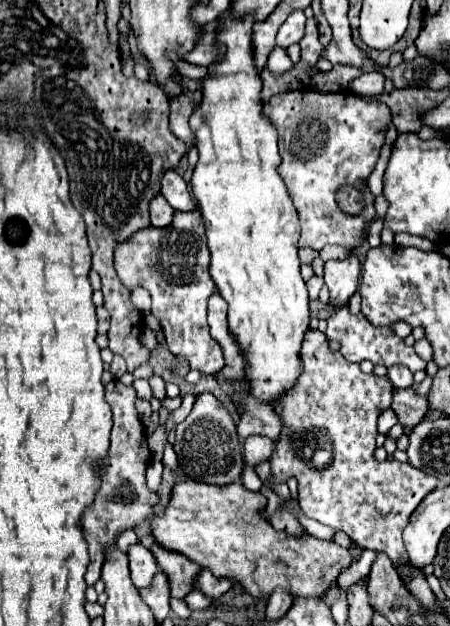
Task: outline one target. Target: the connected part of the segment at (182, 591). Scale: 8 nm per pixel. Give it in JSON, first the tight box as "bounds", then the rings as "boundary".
{"bounds":[150,543,200,599],"boundary":[[[152,543],[150,551],[152,551],[158,567],[166,571],[172,597],[178,597],[178,599],[186,597],[192,591],[192,583],[196,579],[196,571],[200,571],[200,567],[176,551],[170,551],[162,545],[158,547],[158,543]]]}

